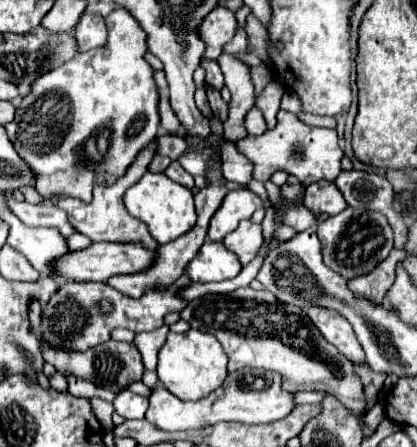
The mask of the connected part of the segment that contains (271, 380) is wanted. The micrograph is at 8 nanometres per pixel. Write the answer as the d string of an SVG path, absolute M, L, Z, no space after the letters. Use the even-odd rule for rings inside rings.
M240 369L234 371L226 377L222 387L212 391L208 397L186 403L180 401L176 395L166 391L166 387L156 387L150 395L150 405L146 411L146 419L154 423L160 431L186 431L186 429L202 429L206 425L214 425L218 421L238 421L238 423L270 423L276 419L286 417L294 409L292 395L282 391L280 387L280 375L274 371L264 371L264 369ZM248 371L248 377L246 377Z

